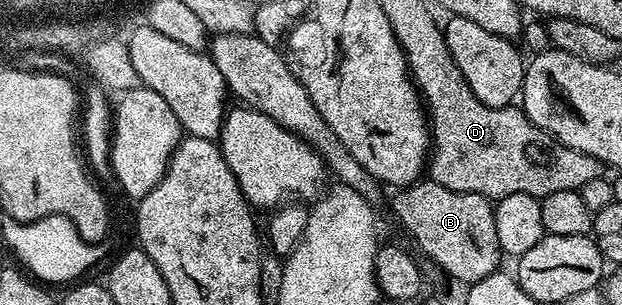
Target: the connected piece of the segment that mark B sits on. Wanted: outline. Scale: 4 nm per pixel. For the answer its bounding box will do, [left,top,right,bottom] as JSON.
[391,179,500,283]

